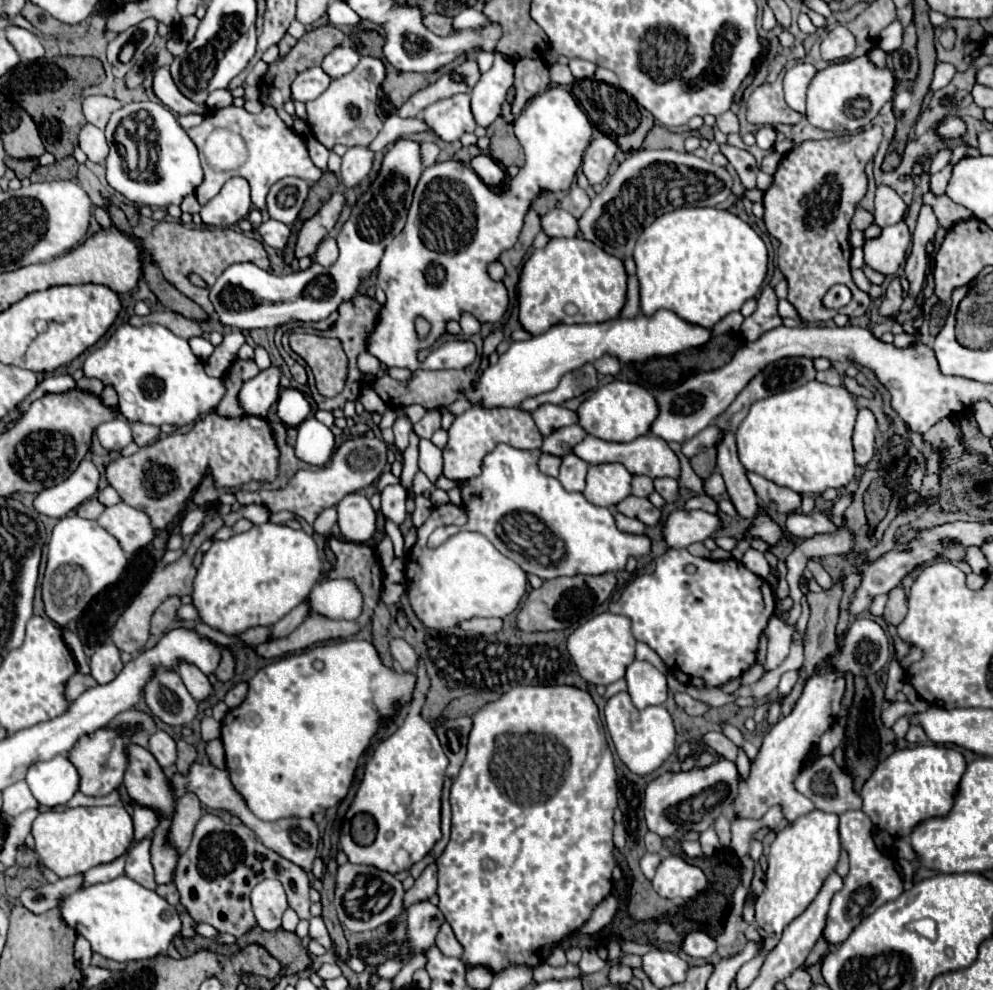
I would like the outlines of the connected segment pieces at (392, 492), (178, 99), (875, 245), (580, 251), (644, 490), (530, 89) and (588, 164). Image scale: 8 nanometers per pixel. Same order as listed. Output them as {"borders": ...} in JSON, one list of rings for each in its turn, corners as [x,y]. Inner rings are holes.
{"borders":[[[[401,484],[385,486],[383,492],[381,492],[381,512],[383,512],[383,516],[391,518],[395,524],[401,524],[407,516],[405,500],[407,500],[407,490]]],[[[163,66],[155,72],[155,78],[153,78],[153,92],[155,96],[173,112],[177,114],[205,114],[207,112],[207,106],[205,104],[195,104],[191,102],[189,98],[185,98],[177,86],[173,84],[171,80],[171,74],[169,74],[169,68]]],[[[905,222],[883,228],[879,238],[871,238],[863,244],[865,266],[881,272],[883,276],[895,276],[905,260],[909,242],[911,232]]],[[[551,238],[545,248],[533,250],[533,254],[525,260],[519,282],[519,324],[533,336],[543,334],[549,330],[549,326],[555,324],[597,324],[597,322],[607,322],[609,318],[617,318],[623,304],[625,304],[625,290],[627,290],[627,274],[623,268],[623,262],[599,246],[595,246],[589,240],[583,238]],[[573,302],[579,312],[575,316],[565,314],[565,304]]],[[[633,476],[631,488],[633,488],[633,494],[635,496],[647,498],[653,492],[653,480],[649,476]]],[[[515,60],[515,102],[511,112],[517,116],[523,106],[549,86],[549,66],[545,60]]],[[[601,136],[587,146],[587,150],[583,154],[583,166],[581,168],[583,168],[583,174],[587,176],[591,186],[597,186],[607,178],[609,164],[611,164],[617,150],[619,148],[617,148],[615,140],[609,136]]]]}

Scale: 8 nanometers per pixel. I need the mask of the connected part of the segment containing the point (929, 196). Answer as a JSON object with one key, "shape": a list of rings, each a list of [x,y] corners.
{"shape":[[[927,192],[923,196],[923,202],[929,204],[933,210],[935,210],[935,216],[939,220],[939,224],[943,228],[951,228],[953,224],[961,222],[961,220],[969,220],[973,214],[969,210],[965,210],[963,206],[955,204],[947,194],[933,194],[933,192]]]}

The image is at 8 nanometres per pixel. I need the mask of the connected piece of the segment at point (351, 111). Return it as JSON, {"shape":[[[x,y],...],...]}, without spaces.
{"shape":[[[361,56],[359,64],[349,74],[333,80],[319,98],[307,104],[309,128],[315,134],[315,138],[329,150],[335,144],[369,146],[371,140],[377,136],[377,132],[383,128],[383,122],[377,118],[377,104],[375,104],[377,90],[383,80],[385,80],[383,62],[371,56]]]}

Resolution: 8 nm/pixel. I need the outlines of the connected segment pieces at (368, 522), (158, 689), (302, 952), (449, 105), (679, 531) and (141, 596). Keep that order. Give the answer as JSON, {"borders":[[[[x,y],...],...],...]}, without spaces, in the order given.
{"borders":[[[[347,494],[337,504],[337,524],[347,542],[363,544],[375,532],[375,510],[363,494]]],[[[159,670],[145,686],[145,702],[151,714],[169,726],[185,726],[197,714],[197,702],[173,670]]],[[[255,928],[249,934],[245,934],[239,942],[263,946],[273,958],[281,962],[285,974],[297,974],[311,966],[307,950],[301,946],[301,940],[297,938],[295,932],[287,932],[283,928],[265,932],[261,928]]],[[[455,94],[427,106],[423,110],[423,120],[443,142],[455,142],[477,128],[469,106],[469,94]]],[[[673,510],[661,522],[661,534],[669,548],[687,548],[693,542],[703,542],[721,528],[721,520],[705,510]]],[[[211,516],[209,520],[205,520],[205,524],[199,528],[199,532],[191,538],[189,548],[185,550],[185,554],[183,554],[177,562],[173,562],[173,564],[169,564],[169,566],[161,566],[161,568],[157,568],[157,570],[151,574],[151,578],[149,578],[147,584],[141,588],[141,592],[137,594],[137,598],[131,602],[131,606],[119,616],[117,624],[113,626],[111,638],[113,638],[113,642],[115,642],[115,646],[117,646],[119,650],[129,652],[129,654],[141,652],[141,648],[145,646],[145,642],[147,642],[147,638],[149,638],[149,622],[151,622],[151,616],[153,616],[153,612],[157,610],[157,606],[159,606],[165,598],[169,598],[169,596],[185,596],[185,594],[191,594],[191,592],[193,592],[193,578],[195,578],[195,574],[197,574],[197,570],[195,570],[195,566],[193,566],[193,556],[195,556],[195,552],[199,550],[199,546],[201,546],[207,538],[211,538],[221,526],[223,526],[221,516]]]]}

